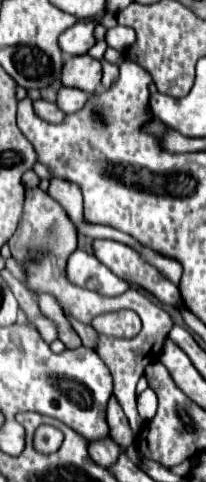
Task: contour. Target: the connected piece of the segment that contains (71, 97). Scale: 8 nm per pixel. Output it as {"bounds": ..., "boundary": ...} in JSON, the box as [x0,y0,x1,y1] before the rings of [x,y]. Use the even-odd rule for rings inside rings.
{"bounds":[56,87,88,113],"boundary":[[[62,87],[58,91],[58,101],[56,105],[64,111],[64,113],[76,113],[84,107],[84,103],[88,101],[88,93],[86,91],[78,91],[72,87]]]}

